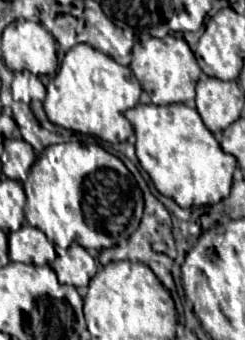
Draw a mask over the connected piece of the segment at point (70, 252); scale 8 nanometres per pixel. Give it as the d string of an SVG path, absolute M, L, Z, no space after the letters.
M71 244L63 256L51 262L61 284L71 284L75 288L85 288L97 272L95 258L79 244Z

